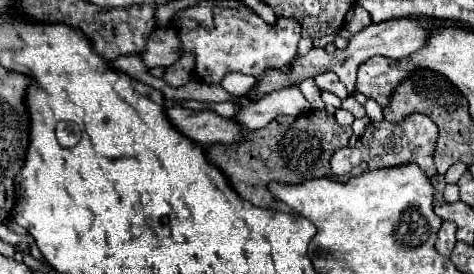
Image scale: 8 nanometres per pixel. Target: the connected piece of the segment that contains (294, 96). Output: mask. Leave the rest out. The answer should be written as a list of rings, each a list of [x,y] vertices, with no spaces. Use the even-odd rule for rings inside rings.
[[[290,86],[290,88],[274,90],[258,102],[246,104],[236,116],[236,122],[246,130],[258,130],[270,124],[278,116],[302,116],[308,110],[310,110],[310,104],[300,92],[300,88]]]

